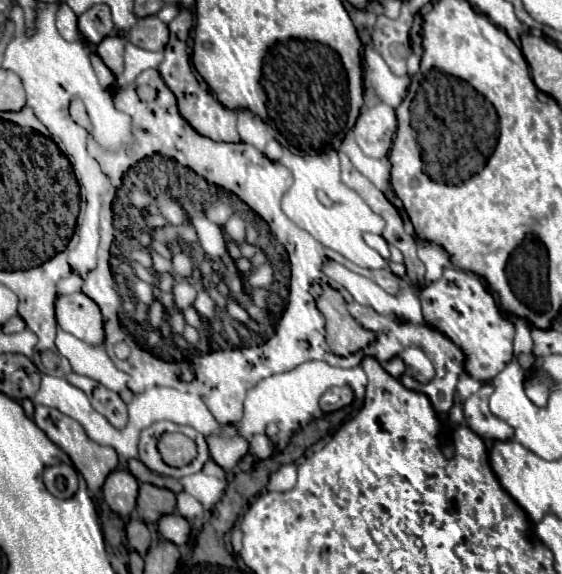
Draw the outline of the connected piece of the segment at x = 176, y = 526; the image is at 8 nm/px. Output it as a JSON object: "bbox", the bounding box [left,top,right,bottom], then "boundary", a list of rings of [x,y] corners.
{"bbox":[158,513,190,547],"boundary":[[[178,513],[164,515],[164,517],[160,519],[158,529],[160,529],[160,533],[162,533],[164,539],[172,541],[172,543],[178,545],[178,547],[182,547],[182,545],[188,543],[190,525],[188,525],[188,521],[186,521],[182,515],[178,515]]]}

